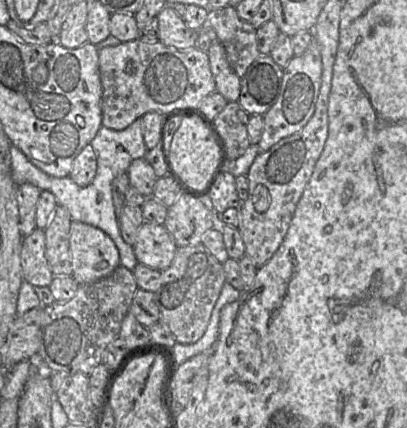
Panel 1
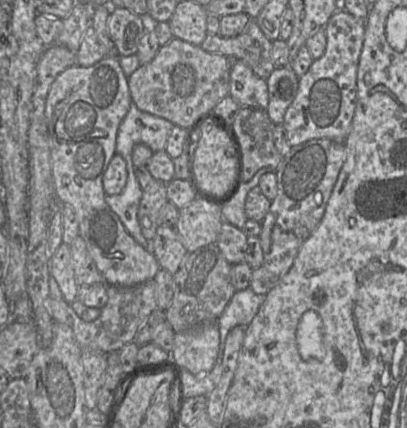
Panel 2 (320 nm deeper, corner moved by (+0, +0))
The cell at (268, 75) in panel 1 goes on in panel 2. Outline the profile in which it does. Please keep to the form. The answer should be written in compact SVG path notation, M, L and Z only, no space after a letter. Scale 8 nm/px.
M290 66L275 68L266 79L269 102L266 112L274 124L281 125L299 86L299 77Z

